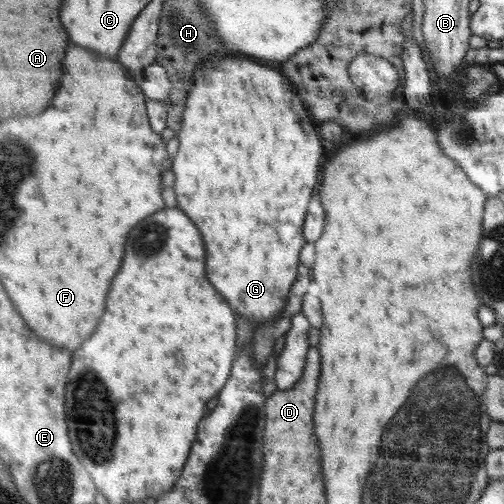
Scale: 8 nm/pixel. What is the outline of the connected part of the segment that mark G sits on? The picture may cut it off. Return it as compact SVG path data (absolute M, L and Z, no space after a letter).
M218 57L216 60L211 59L209 62L205 62L203 66L199 66L195 70L193 74L195 82L193 88L189 90L185 102L181 122L182 128L177 133L180 146L176 154L172 156L173 165L171 170L176 177L174 192L176 193L176 200L178 200L178 208L182 212L186 212L186 216L190 216L190 220L194 220L196 228L202 232L202 238L204 238L204 244L206 244L206 276L208 276L210 284L226 298L226 302L234 308L234 312L238 316L244 316L246 320L250 320L253 326L257 326L268 324L277 319L286 307L288 292L290 292L290 288L296 280L298 256L300 256L300 250L304 246L302 226L304 226L306 206L308 206L308 202L311 202L311 198L319 186L319 178L322 174L320 160L322 160L326 144L323 142L311 115L305 109L301 98L295 93L291 82L280 71L268 67L268 65L250 61L247 57Z

